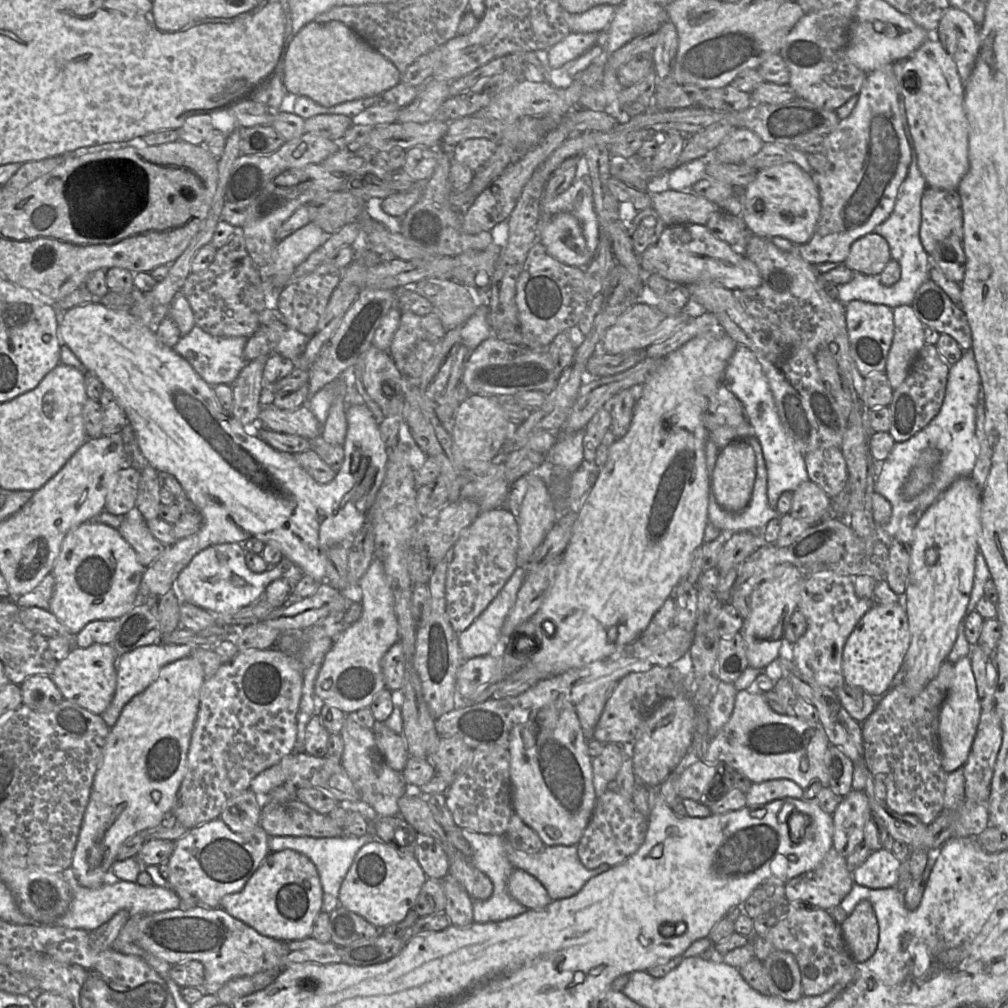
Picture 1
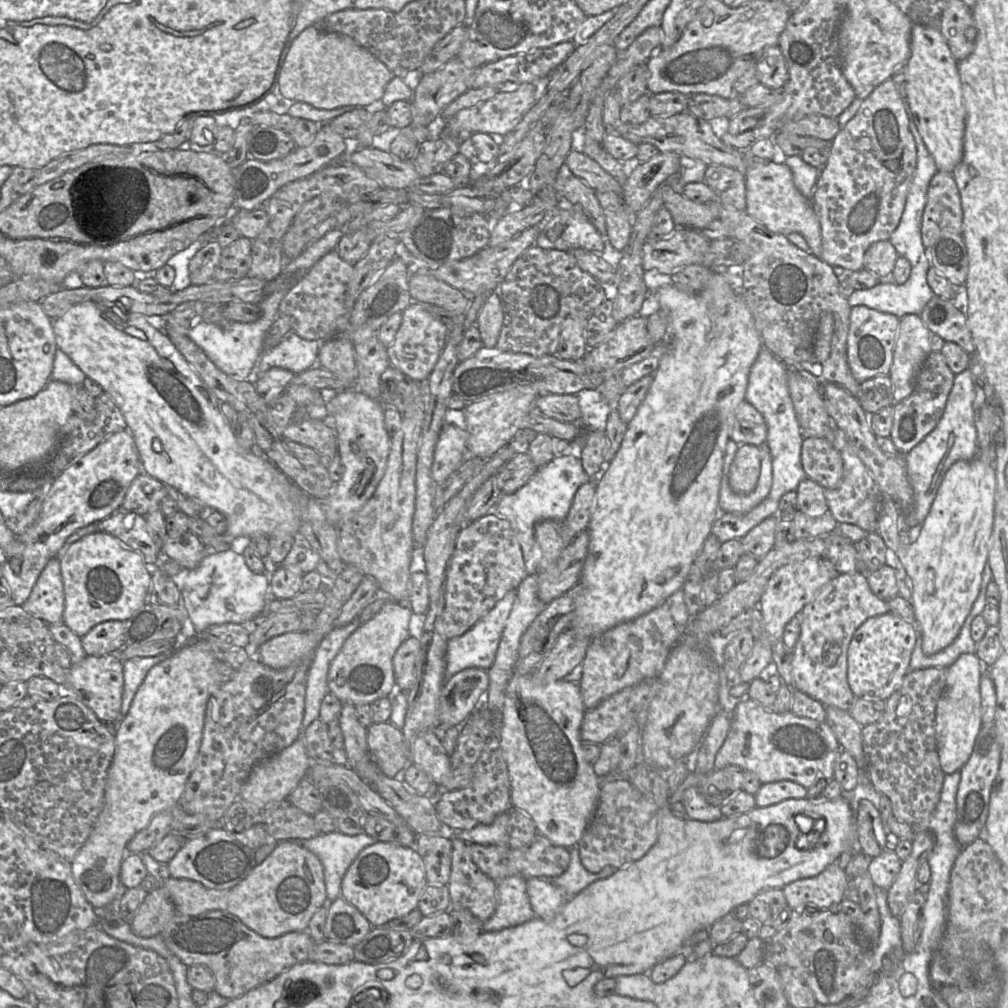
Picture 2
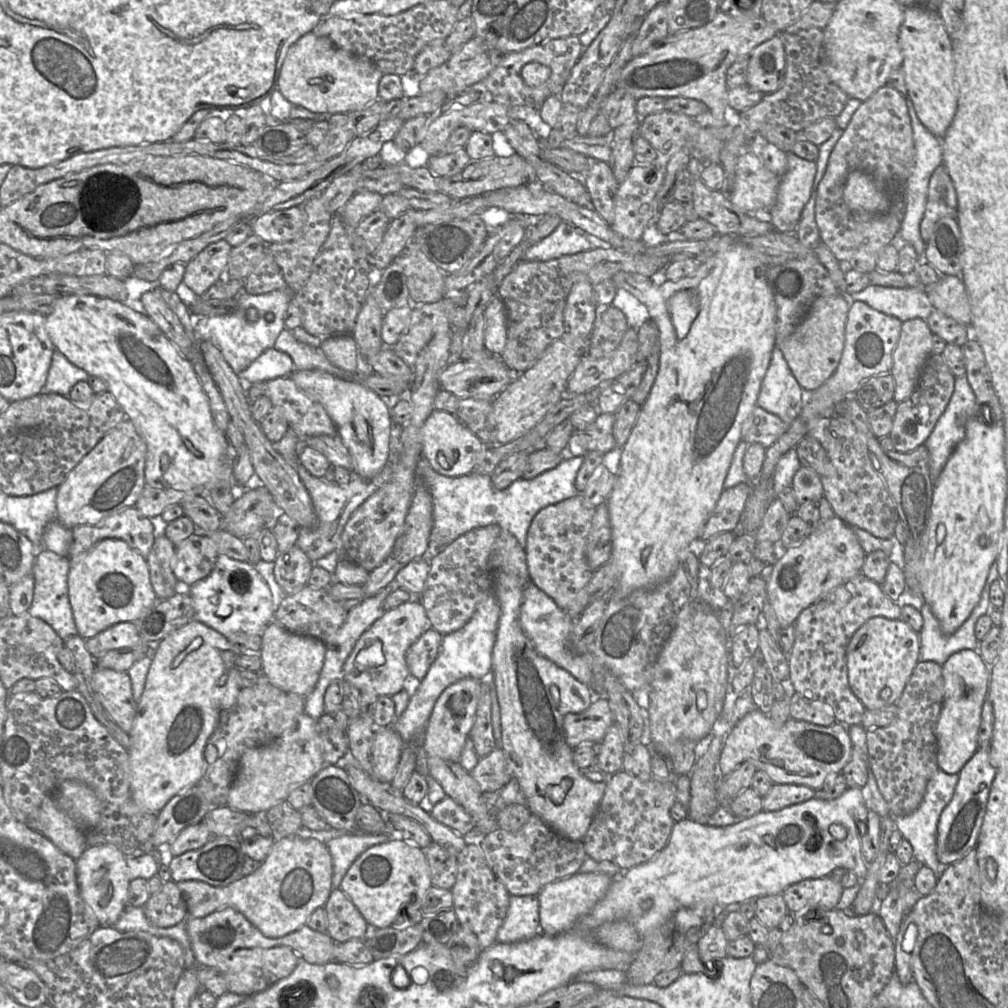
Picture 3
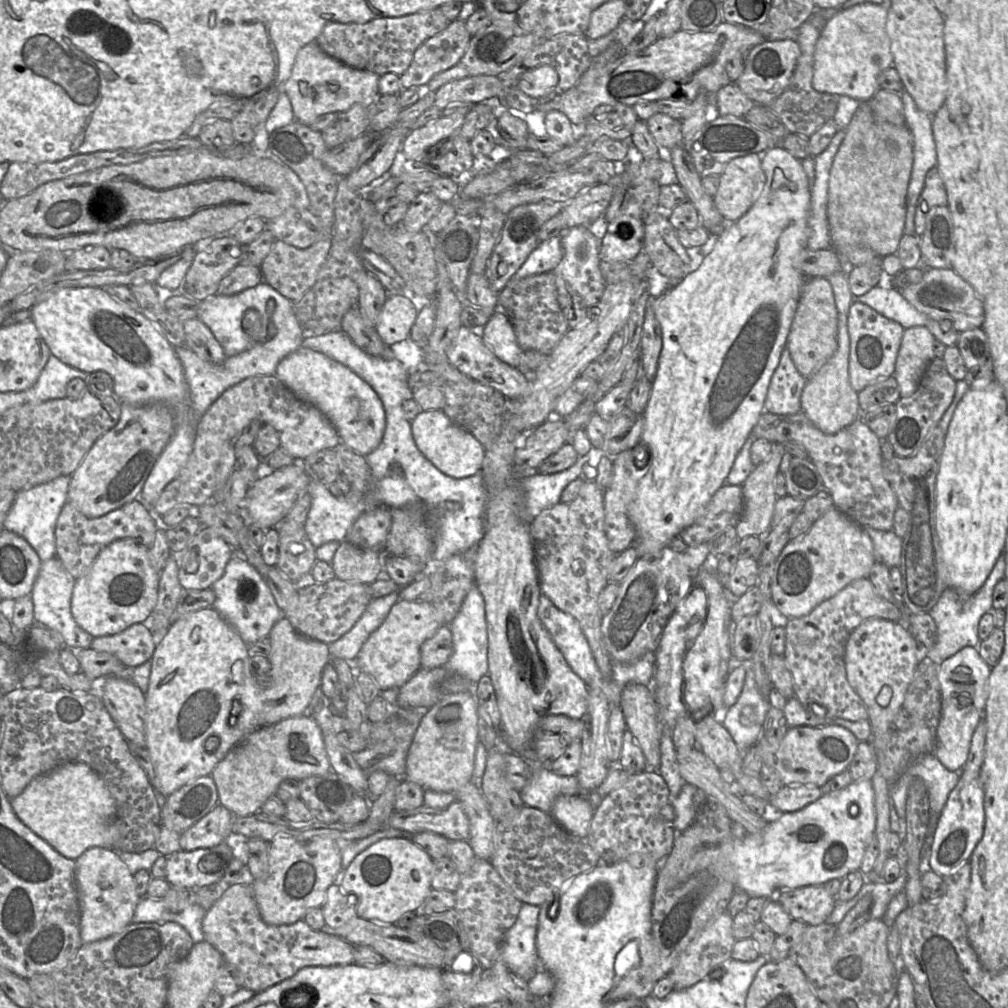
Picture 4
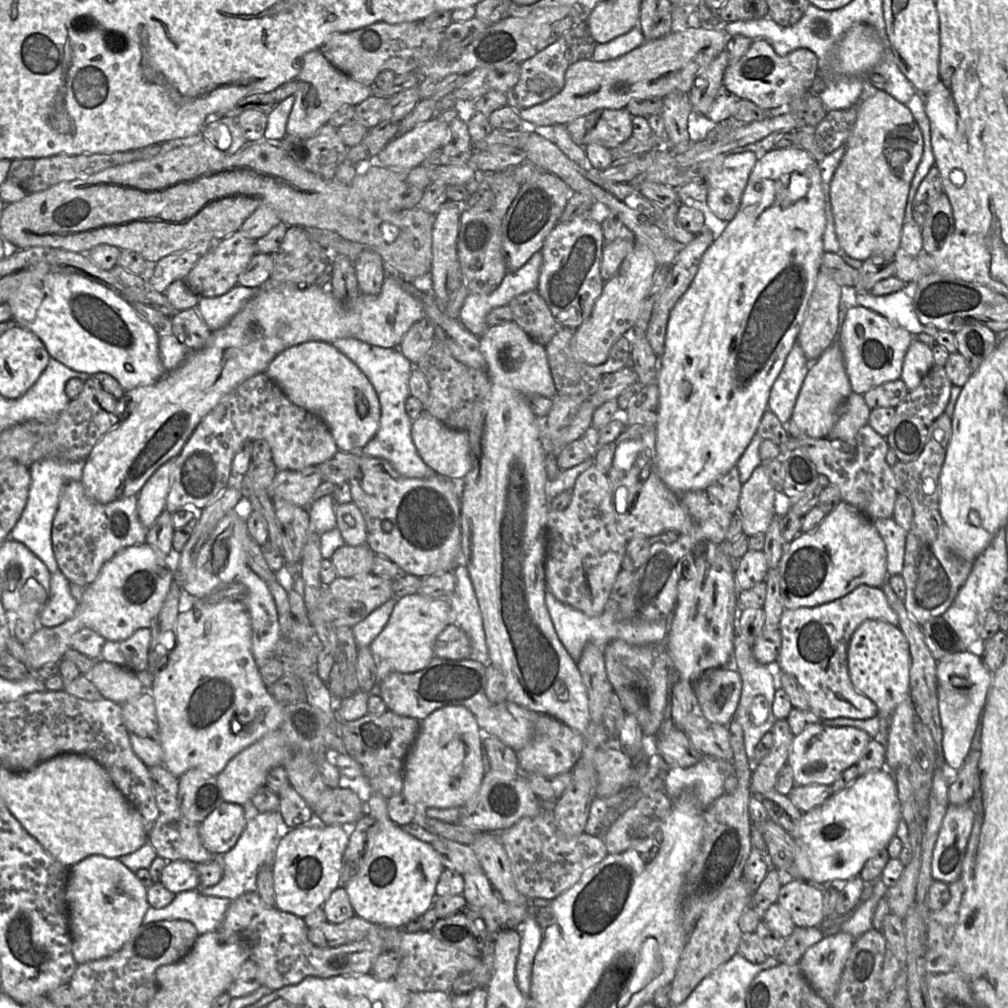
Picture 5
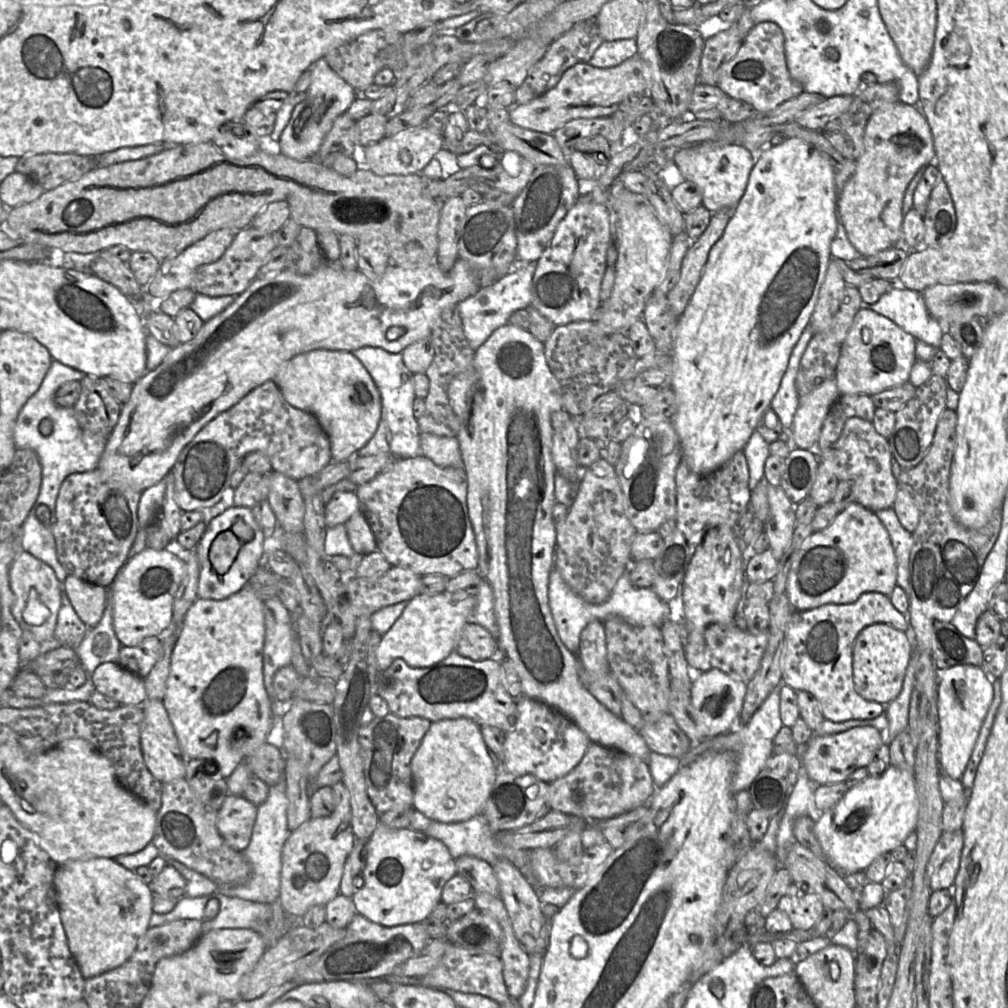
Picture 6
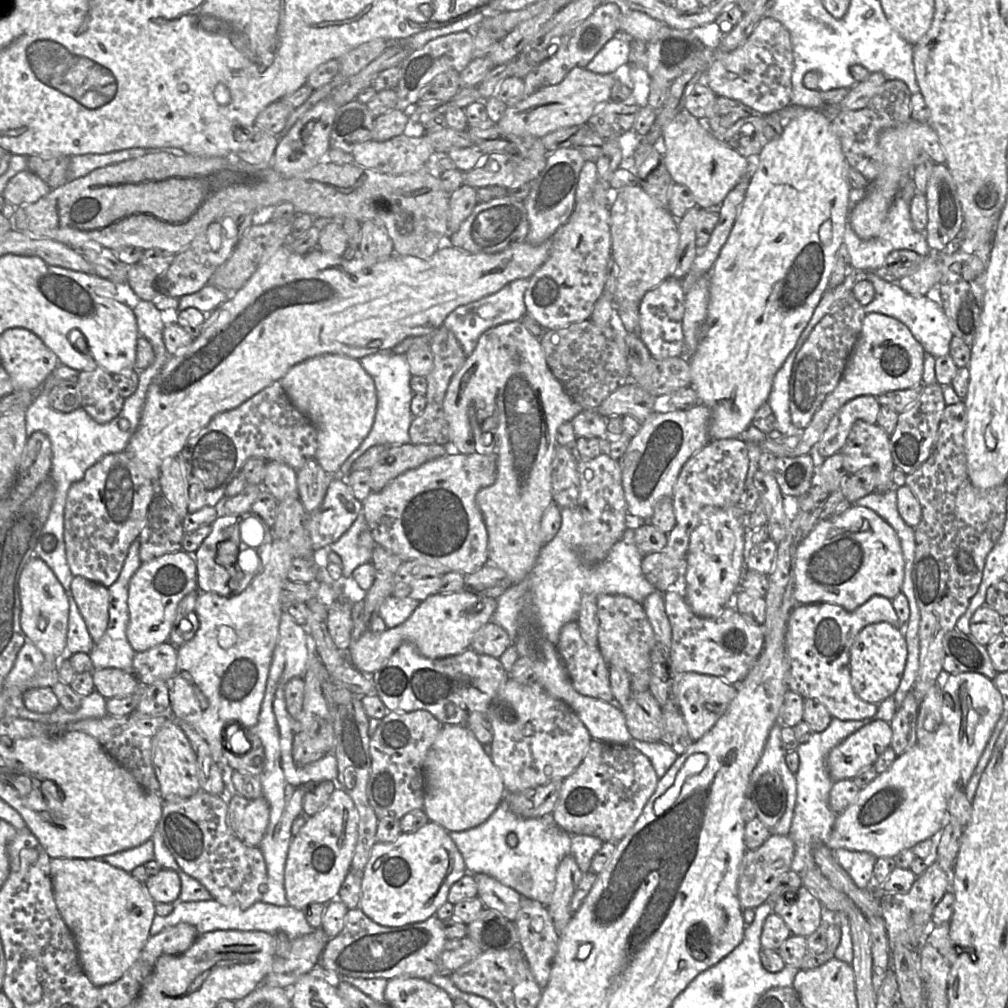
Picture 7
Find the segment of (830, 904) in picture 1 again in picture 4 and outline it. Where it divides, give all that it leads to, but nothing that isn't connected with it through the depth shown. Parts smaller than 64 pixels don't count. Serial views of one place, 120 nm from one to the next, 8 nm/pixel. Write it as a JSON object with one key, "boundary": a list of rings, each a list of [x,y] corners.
{"boundary":[[[823,885],[785,889],[778,892],[775,899],[792,920],[813,926],[826,922],[836,905],[836,899]]]}

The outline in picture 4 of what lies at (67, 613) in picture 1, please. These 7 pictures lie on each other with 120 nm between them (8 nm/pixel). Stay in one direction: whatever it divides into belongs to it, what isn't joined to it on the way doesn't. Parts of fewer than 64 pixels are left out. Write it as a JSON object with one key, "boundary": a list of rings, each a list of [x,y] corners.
{"boundary":[[[130,538],[115,540],[99,553],[88,571],[75,580],[71,613],[93,638],[114,635],[135,623],[143,623],[158,599],[159,573],[150,562],[149,547]]]}

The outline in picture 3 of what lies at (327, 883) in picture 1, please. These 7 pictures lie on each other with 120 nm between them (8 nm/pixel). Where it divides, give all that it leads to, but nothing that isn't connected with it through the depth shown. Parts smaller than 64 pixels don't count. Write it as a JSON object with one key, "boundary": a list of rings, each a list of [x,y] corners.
{"boundary":[[[349,832],[325,842],[332,857],[332,889],[340,888],[341,881],[352,863],[368,848],[393,839],[392,833],[369,834]]]}

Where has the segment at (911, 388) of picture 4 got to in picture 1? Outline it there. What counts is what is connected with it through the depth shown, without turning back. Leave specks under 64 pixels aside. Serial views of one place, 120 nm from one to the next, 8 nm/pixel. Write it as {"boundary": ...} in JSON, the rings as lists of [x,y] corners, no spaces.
{"boundary":[[[911,305],[893,309],[894,336],[888,353],[885,373],[892,389],[898,388],[907,377],[911,365],[925,345],[925,326]]]}

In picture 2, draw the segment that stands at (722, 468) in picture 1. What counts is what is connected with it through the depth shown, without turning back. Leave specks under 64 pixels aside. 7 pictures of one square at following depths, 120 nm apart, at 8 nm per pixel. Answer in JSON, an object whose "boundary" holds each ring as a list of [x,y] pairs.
{"boundary":[[[741,444],[729,468],[729,485],[738,494],[754,490],[760,475],[761,456],[759,447]]]}

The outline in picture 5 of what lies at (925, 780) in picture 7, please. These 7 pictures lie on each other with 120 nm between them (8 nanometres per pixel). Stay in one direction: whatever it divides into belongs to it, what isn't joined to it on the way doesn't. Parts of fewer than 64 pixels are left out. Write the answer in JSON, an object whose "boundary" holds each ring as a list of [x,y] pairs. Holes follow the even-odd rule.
{"boundary":[[[968,651],[948,655],[937,661],[938,709],[943,730],[944,762],[949,769],[959,770],[970,750],[979,718],[992,685],[993,673],[985,666],[982,657]],[[887,768],[856,778],[843,790],[833,793],[821,805],[804,812],[796,832],[796,838],[804,849],[810,864],[809,881],[826,886],[831,882],[848,881],[859,876],[866,861],[882,848],[886,848],[895,836],[901,818],[901,804],[894,775]]]}

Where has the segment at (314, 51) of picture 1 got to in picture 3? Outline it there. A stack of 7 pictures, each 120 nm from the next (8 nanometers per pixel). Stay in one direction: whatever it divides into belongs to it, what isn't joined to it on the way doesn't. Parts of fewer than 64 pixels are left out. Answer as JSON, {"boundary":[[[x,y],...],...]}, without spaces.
{"boundary":[[[310,31],[289,48],[280,69],[277,88],[294,106],[332,116],[361,110],[378,100],[382,76],[383,73],[368,58],[337,48],[329,38]]]}

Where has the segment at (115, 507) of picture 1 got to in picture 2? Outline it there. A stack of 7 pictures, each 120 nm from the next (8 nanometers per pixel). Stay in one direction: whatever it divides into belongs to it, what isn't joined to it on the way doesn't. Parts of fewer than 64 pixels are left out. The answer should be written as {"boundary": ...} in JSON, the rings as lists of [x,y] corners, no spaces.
{"boundary":[[[141,472],[130,484],[118,509],[130,510],[146,516],[160,509],[160,503],[168,495],[168,487],[159,480]]]}

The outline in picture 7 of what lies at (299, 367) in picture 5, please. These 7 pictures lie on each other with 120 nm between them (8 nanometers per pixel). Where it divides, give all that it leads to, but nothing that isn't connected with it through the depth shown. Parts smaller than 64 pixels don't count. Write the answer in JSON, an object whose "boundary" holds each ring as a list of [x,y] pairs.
{"boundary":[[[323,354],[294,365],[279,382],[292,405],[307,417],[317,430],[315,459],[329,475],[339,474],[341,466],[361,445],[372,428],[377,408],[377,393],[372,377],[358,359]]]}

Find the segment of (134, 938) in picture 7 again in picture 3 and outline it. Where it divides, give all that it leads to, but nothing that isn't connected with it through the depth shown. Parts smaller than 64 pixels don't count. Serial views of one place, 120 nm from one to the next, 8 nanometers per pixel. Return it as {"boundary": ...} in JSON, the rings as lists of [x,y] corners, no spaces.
{"boundary":[[[114,845],[88,846],[76,860],[76,876],[80,894],[101,927],[112,927],[128,906],[130,879],[126,856]]]}

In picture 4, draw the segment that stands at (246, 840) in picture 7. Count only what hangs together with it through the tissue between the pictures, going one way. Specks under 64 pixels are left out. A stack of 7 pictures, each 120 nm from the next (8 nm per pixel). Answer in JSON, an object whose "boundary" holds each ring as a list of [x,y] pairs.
{"boundary":[[[218,804],[193,826],[180,834],[179,843],[182,851],[199,848],[212,848],[227,839],[232,833],[234,815]]]}

